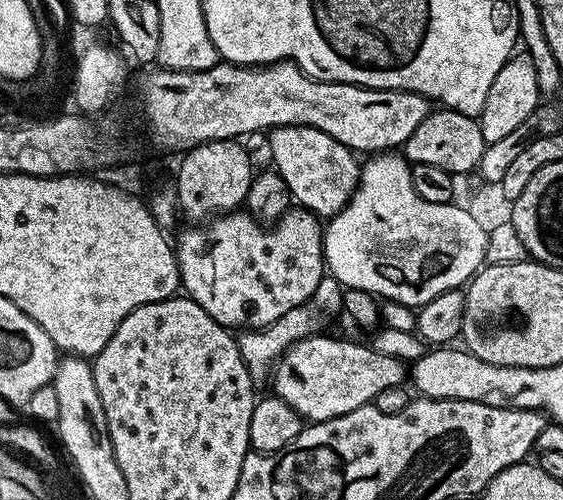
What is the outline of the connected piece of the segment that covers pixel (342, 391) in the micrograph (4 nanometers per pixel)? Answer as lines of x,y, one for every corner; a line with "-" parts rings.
312,335
302,337
294,345
290,345
283,356
275,362
269,377
274,396
280,397
293,411
297,411
304,422
314,423
337,419
349,411
357,411
357,407
372,404
375,396
385,387
397,387
408,380
409,369
401,359
393,359
393,355
381,355
381,351
372,349
370,344
359,341
342,341
339,337
319,337

